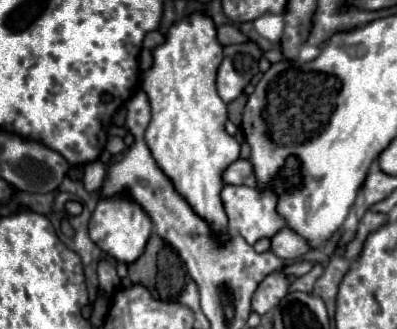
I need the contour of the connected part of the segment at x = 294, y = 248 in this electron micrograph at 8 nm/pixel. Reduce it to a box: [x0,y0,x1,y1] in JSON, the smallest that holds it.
[271,227,309,261]

